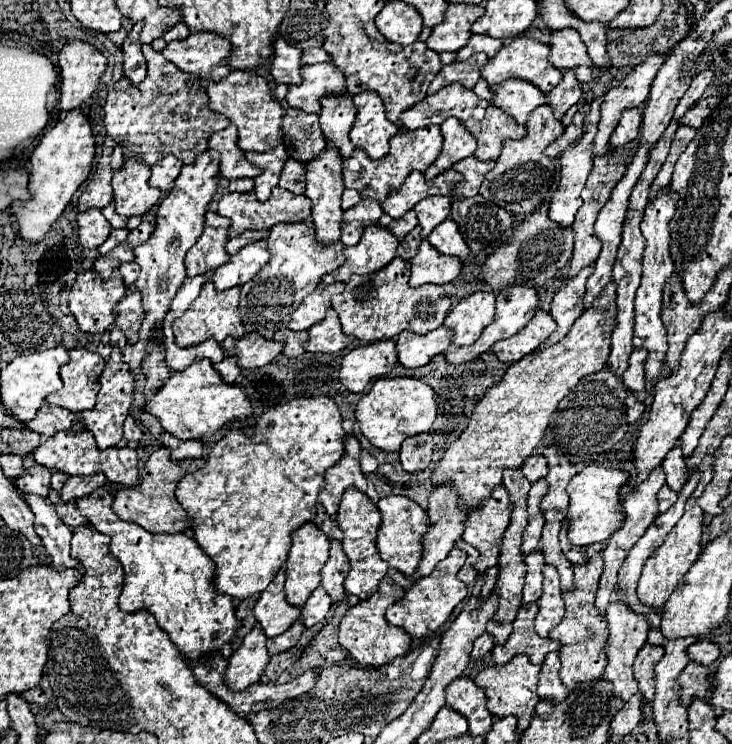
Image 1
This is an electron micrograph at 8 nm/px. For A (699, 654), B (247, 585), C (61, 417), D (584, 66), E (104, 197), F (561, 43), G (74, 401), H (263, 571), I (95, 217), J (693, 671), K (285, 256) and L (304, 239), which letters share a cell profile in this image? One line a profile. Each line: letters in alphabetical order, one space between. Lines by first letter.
A
B H
C
D F
E
G
I
J
K L

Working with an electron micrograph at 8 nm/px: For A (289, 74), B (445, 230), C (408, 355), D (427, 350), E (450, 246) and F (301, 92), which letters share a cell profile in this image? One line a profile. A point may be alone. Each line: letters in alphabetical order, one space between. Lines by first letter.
A
B E
C D
F

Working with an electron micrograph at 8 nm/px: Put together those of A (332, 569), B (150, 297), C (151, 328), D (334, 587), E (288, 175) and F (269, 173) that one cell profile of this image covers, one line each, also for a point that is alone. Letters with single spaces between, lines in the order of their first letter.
A D
B C
E
F

